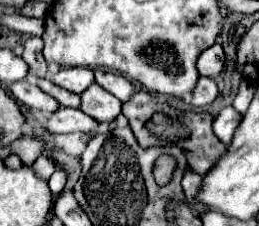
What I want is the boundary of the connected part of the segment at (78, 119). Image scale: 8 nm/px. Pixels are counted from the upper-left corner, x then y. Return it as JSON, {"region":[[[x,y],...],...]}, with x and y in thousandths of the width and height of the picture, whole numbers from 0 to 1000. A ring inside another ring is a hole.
{"region":[[[228,469],[228,487],[181,531],[174,566],[197,593],[266,593],[266,584],[355,593],[359,566],[367,566],[367,531],[344,522],[336,504],[320,504],[297,478],[243,478],[243,469]]]}

